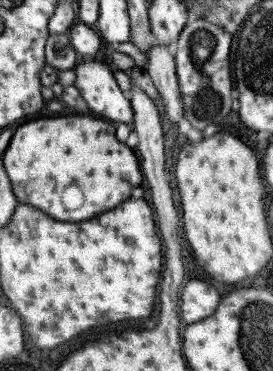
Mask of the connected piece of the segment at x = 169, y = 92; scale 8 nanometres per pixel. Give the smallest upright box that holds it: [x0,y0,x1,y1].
[145,38,184,128]

